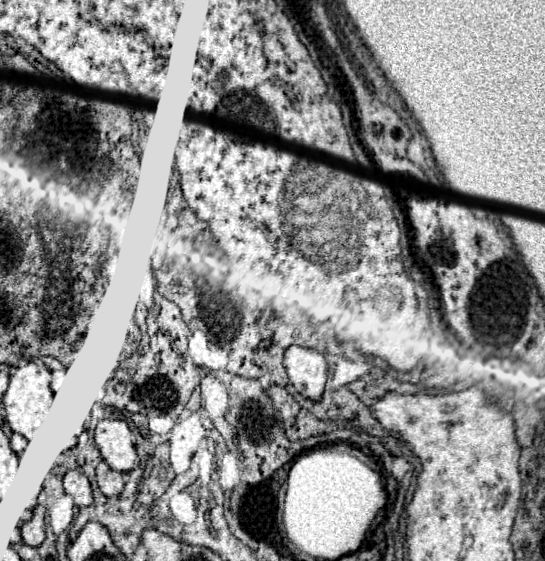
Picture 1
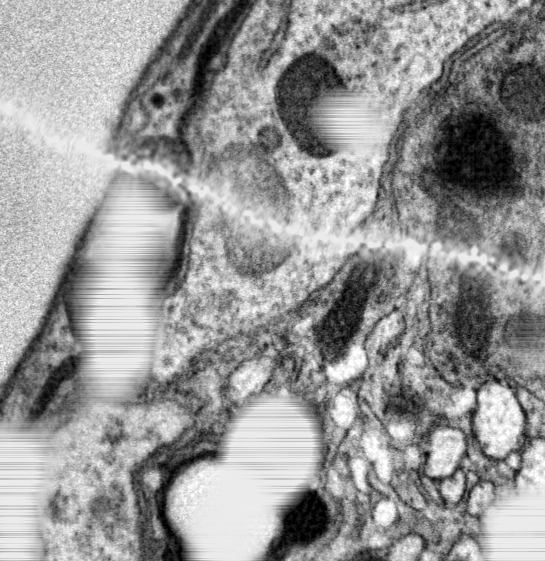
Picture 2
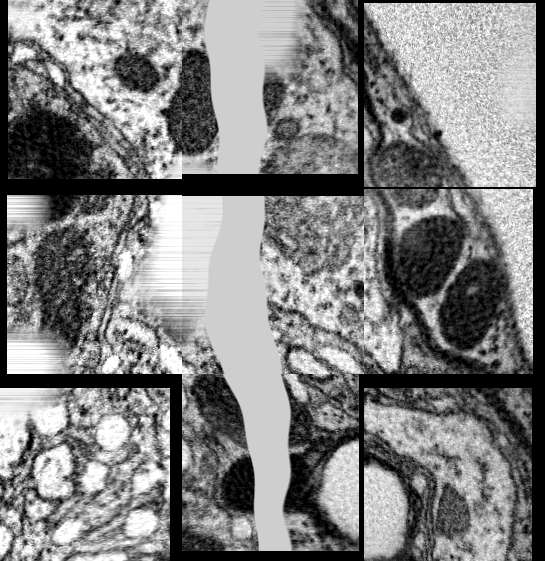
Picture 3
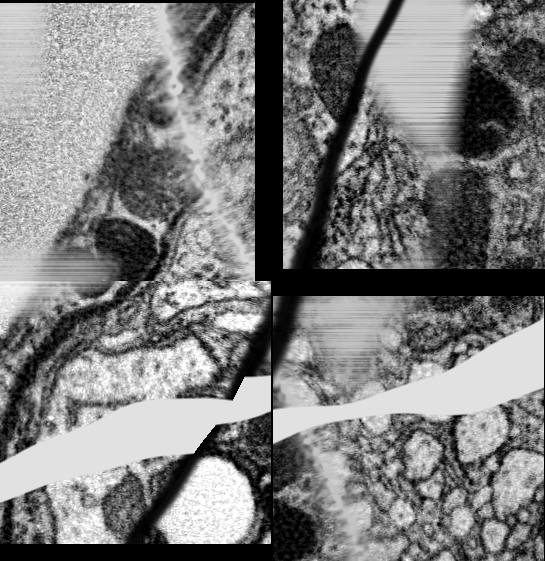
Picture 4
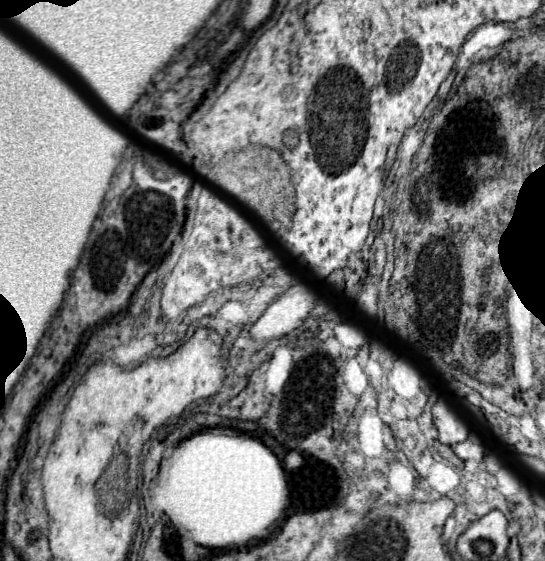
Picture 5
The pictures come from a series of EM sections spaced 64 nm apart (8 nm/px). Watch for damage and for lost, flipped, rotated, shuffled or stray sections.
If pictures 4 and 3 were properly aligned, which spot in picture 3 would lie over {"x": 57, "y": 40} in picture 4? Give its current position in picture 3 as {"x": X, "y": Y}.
{"x": 465, "y": 44}

